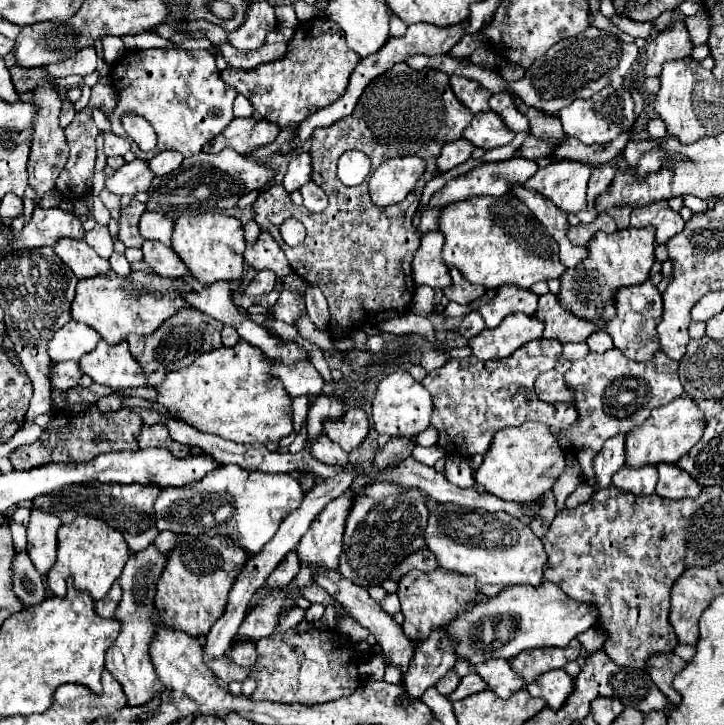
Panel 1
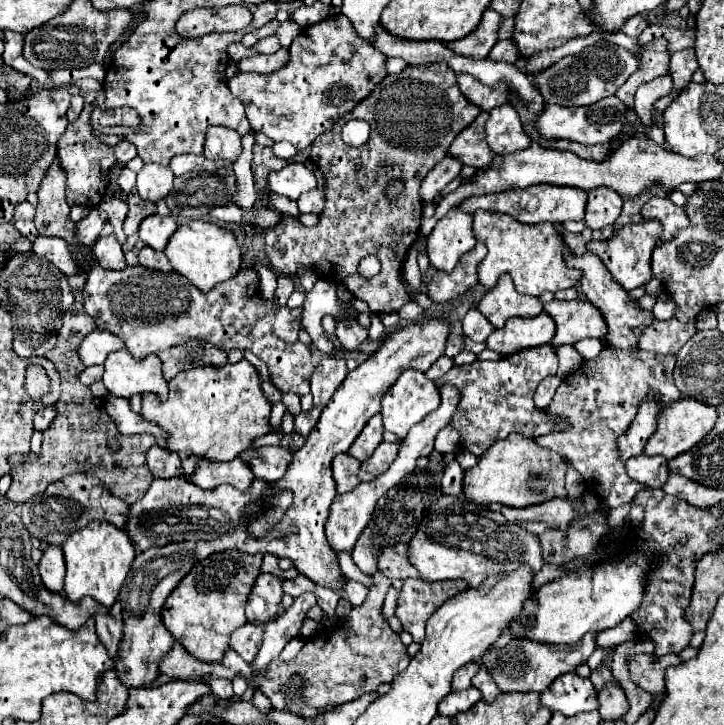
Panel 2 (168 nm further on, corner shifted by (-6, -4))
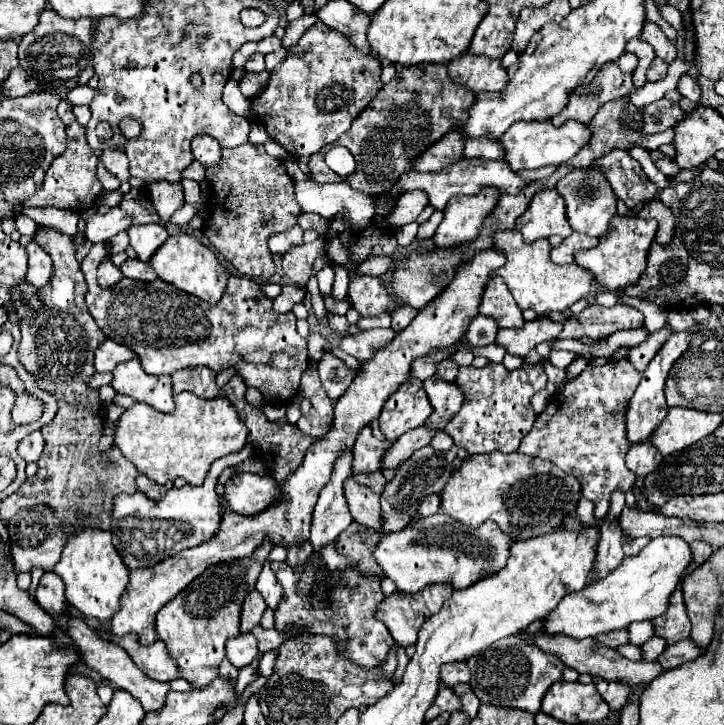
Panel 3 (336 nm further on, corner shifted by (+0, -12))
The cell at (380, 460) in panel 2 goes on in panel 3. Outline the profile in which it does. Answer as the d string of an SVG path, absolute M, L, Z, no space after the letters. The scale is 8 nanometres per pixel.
M419 426L407 434L403 434L399 440L393 442L393 448L383 456L383 468L397 468L403 460L407 460L415 450L429 446L431 438L435 436L435 428L431 426Z

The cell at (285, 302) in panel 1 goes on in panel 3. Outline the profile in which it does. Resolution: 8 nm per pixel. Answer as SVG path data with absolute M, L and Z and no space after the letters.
M327 352L319 362L319 376L321 376L321 384L323 384L329 400L337 402L345 394L349 384L353 382L355 374L353 374L353 370L347 368L345 362L341 362L331 352Z

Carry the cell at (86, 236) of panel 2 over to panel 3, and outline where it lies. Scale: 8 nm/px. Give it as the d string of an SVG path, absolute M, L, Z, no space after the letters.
M97 208L81 212L85 220L85 234L91 242L107 242L115 234L131 226L131 216L121 208L111 208L107 214L99 214Z

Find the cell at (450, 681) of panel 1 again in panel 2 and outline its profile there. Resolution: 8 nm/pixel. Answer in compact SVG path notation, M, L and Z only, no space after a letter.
M473 662L473 664L467 664L465 668L459 668L453 676L453 690L465 690L471 686L471 678L477 674L479 670L479 664Z

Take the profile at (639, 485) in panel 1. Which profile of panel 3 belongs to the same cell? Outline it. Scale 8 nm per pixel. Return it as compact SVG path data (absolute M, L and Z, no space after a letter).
M651 438L633 444L627 452L627 466L637 474L637 476L647 476L647 472L653 472L659 462L661 462L661 452L651 444Z

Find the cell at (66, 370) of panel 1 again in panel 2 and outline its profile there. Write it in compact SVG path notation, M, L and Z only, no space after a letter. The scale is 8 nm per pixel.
M89 366L89 368L85 368L85 370L79 374L79 380L81 380L81 384L91 386L93 382L99 382L99 380L101 380L101 372L103 372L101 366Z

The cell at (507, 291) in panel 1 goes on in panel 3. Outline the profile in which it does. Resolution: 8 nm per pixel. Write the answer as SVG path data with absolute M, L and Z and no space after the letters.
M499 276L489 278L483 292L479 314L493 318L499 328L519 328L525 322L521 316L521 308L517 306L507 284Z

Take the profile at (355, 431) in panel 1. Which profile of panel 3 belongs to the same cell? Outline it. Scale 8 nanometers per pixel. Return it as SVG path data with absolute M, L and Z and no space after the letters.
M365 426L355 442L353 448L353 474L367 474L367 472L375 472L381 468L381 460L385 456L385 452L391 448L393 444L389 440L377 440L371 434L371 428Z

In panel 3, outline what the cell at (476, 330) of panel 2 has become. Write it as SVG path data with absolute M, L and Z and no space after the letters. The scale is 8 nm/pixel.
M477 316L471 324L469 324L469 330L465 334L465 340L473 346L487 346L487 344L493 344L495 342L495 336L497 336L497 324L495 320L487 318L487 316Z

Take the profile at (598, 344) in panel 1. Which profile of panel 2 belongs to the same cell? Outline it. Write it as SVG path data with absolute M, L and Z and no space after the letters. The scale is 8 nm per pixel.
M585 338L585 340L577 342L575 348L577 348L577 352L579 352L585 360L591 360L591 358L595 358L605 346L603 346L603 342L597 340L597 338Z

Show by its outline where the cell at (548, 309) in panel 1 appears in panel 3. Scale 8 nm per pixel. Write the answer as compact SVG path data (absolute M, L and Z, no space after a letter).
M593 304L593 306L587 306L579 316L565 322L559 338L589 336L593 340L599 340L617 330L641 328L643 320L645 318L637 308L631 308L625 304L615 304L613 308L603 308L599 304Z

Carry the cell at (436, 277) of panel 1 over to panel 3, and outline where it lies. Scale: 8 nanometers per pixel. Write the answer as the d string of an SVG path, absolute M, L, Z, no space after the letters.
M489 186L473 196L453 196L445 208L445 218L433 236L435 246L459 246L475 240L481 224L495 210L499 196L499 190Z

